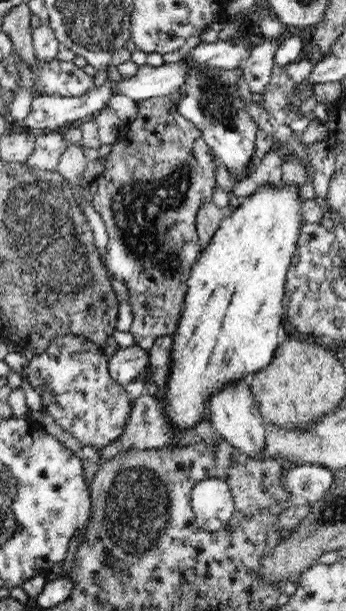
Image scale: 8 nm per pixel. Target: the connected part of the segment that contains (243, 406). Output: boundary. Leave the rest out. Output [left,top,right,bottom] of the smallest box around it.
[208,378,267,461]

